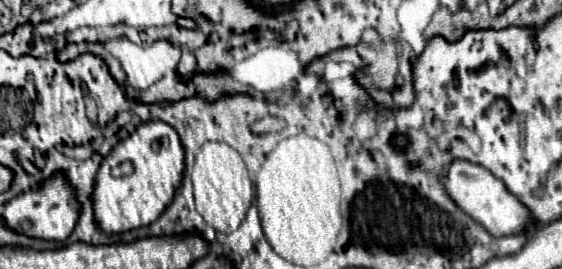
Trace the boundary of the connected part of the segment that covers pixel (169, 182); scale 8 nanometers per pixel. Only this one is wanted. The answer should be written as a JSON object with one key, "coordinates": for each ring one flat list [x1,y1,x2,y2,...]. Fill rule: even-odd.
{"coordinates":[[149,120,149,122,139,124,131,136,121,140,111,150,111,154,103,160,103,164,97,172,95,192,93,192,93,208,95,208,97,226,107,234,121,234,121,232,127,232,127,230,133,230,133,228,153,224,163,214,163,210,171,204,175,192,179,190,179,184,183,182,183,172,185,172,183,142,179,140,179,134,175,132,175,128,171,128,169,124,163,124,161,120],[123,160,131,160,133,166,135,166,135,172,133,172,133,176,115,178,111,174,111,170,113,170,113,166,117,166]]}

